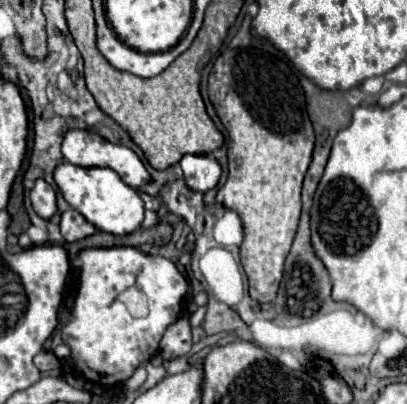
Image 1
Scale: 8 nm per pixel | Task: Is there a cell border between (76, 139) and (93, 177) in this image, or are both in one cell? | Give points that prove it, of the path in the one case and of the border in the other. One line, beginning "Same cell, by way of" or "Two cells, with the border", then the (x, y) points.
Two cells, with the border (63, 160), (81, 168), (111, 168), (111, 170), (119, 174), (125, 184), (139, 190)

